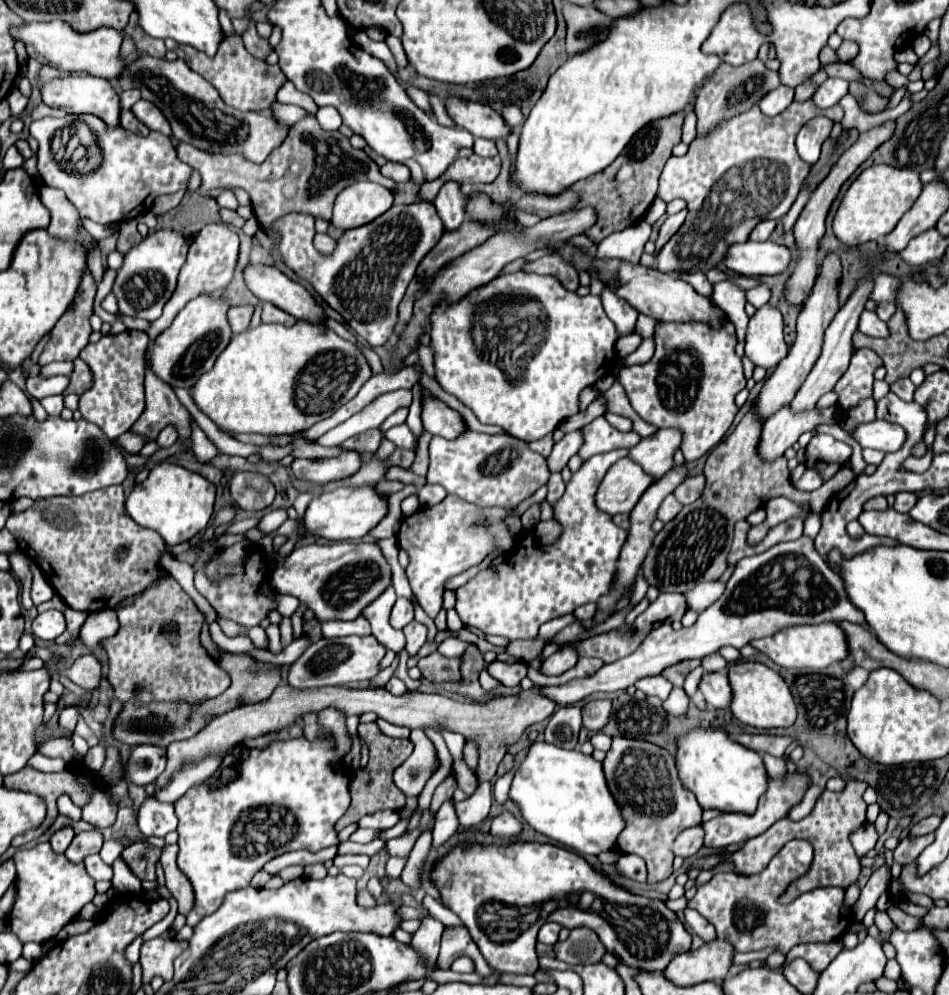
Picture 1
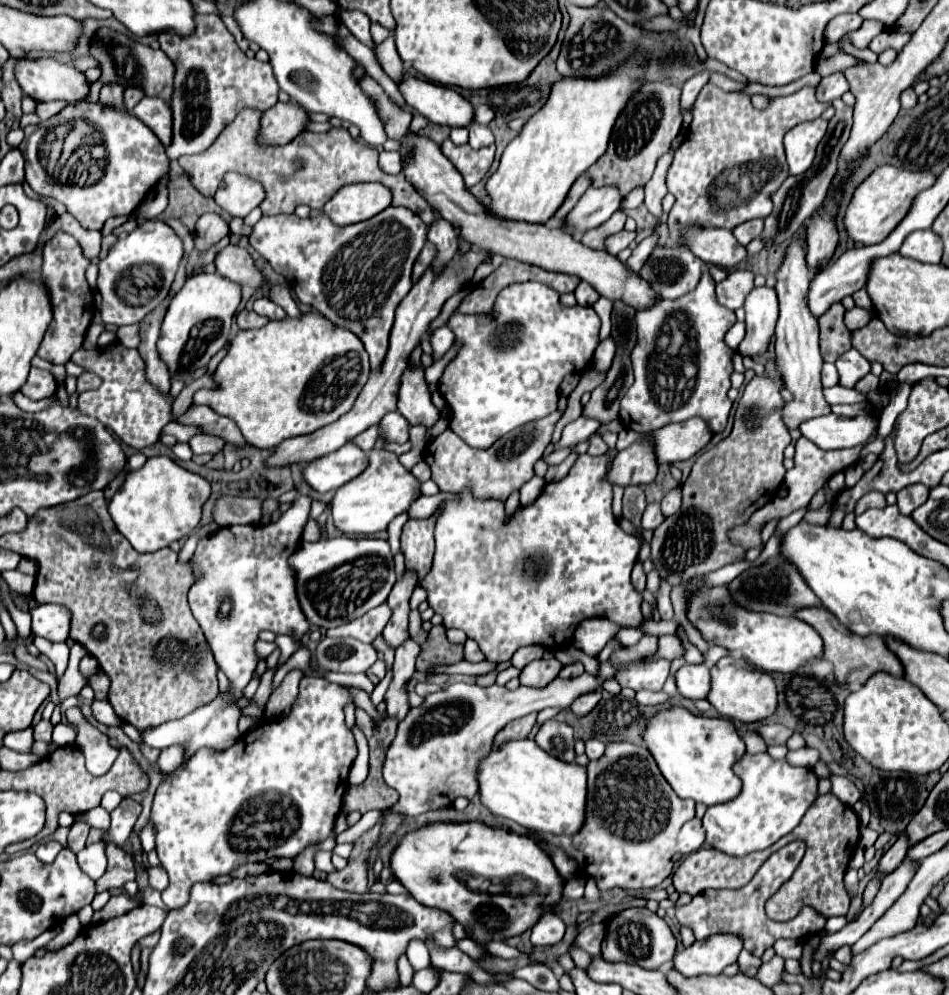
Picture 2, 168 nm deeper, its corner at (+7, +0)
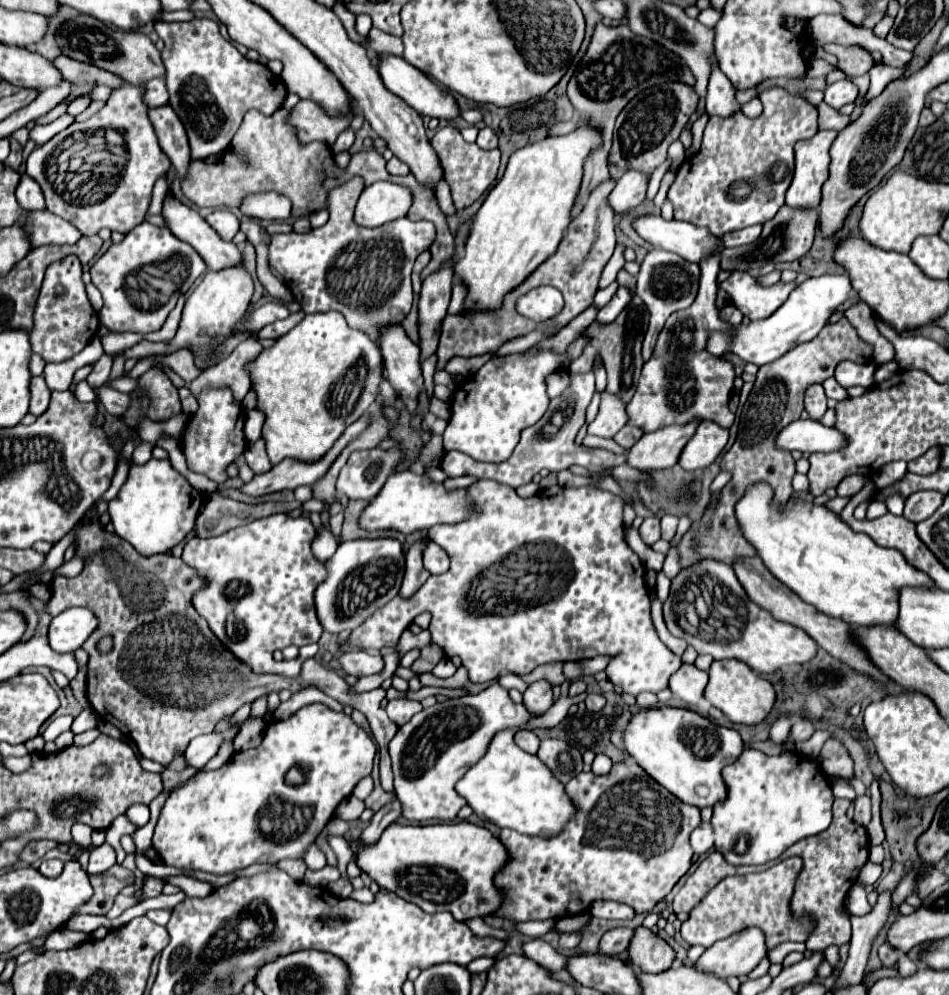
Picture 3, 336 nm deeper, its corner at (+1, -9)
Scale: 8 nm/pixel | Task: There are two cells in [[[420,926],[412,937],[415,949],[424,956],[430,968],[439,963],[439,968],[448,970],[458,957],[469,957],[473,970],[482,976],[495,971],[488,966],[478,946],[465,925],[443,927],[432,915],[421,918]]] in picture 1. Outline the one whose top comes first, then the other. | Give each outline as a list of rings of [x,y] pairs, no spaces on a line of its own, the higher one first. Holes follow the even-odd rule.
[[[432,915],[421,918],[420,926],[412,937],[411,942],[415,949],[424,956],[430,968],[434,968],[438,963],[440,942],[443,934],[443,925]]]
[[[465,925],[444,927],[438,954],[439,968],[448,970],[458,957],[463,956],[469,957],[473,970],[482,976],[488,976],[495,972],[486,963]]]

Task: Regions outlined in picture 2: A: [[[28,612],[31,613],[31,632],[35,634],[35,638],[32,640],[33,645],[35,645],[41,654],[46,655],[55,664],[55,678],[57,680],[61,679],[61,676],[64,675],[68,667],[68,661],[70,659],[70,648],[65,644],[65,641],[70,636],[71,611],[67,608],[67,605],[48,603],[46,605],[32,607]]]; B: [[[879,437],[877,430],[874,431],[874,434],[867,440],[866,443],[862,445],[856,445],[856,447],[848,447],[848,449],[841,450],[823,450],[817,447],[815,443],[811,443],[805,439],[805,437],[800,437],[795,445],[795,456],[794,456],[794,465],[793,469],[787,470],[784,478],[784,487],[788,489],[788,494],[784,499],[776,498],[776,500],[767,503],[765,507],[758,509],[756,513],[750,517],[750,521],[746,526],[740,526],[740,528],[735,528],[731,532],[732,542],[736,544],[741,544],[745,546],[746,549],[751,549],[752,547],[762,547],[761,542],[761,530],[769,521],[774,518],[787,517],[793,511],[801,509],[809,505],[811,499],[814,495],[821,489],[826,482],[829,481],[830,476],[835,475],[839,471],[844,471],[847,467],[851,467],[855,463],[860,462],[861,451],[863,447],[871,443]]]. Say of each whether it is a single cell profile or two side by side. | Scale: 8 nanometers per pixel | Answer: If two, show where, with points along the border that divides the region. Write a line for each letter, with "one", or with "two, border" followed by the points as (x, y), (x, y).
A: two, border (35, 636), (43, 636), (52, 642), (64, 642)
B: one

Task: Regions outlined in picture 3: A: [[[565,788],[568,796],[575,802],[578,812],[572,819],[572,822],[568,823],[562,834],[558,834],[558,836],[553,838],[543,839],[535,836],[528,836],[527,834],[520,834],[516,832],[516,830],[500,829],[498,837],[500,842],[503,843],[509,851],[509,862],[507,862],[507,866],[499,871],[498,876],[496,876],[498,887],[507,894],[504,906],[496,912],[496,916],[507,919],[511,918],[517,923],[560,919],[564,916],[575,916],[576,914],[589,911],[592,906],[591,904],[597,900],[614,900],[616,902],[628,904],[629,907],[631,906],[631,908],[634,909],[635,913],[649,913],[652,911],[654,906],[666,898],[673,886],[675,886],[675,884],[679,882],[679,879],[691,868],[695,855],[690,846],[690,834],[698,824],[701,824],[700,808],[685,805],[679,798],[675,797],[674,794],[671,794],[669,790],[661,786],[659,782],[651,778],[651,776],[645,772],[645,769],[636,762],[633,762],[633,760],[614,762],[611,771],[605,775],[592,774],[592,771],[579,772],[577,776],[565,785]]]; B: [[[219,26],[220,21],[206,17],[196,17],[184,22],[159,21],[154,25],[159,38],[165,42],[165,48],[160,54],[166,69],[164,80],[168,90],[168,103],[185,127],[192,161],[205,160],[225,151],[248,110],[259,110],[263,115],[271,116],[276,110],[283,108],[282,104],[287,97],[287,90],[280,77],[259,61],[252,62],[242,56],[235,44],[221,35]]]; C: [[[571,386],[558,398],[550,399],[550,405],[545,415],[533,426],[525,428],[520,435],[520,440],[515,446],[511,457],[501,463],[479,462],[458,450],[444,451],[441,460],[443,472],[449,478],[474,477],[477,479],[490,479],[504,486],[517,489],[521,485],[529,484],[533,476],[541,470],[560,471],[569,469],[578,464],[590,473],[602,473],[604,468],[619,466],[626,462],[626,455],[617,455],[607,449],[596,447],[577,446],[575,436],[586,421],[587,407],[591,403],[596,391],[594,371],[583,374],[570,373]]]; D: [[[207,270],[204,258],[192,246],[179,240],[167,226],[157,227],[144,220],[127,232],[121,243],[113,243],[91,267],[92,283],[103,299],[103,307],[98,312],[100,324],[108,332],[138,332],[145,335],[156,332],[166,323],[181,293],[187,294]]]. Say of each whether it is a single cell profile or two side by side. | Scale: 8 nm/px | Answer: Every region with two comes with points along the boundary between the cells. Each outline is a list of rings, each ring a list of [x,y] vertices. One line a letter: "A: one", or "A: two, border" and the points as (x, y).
A: one
B: one
C: one
D: one

